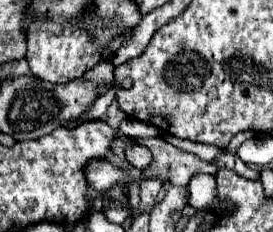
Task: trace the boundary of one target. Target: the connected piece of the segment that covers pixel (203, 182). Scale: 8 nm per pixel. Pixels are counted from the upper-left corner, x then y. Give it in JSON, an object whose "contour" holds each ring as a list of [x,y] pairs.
{"contour":[[[195,174],[191,178],[187,190],[189,190],[189,204],[193,208],[209,206],[209,202],[213,202],[215,176],[211,176],[211,174]]]}

